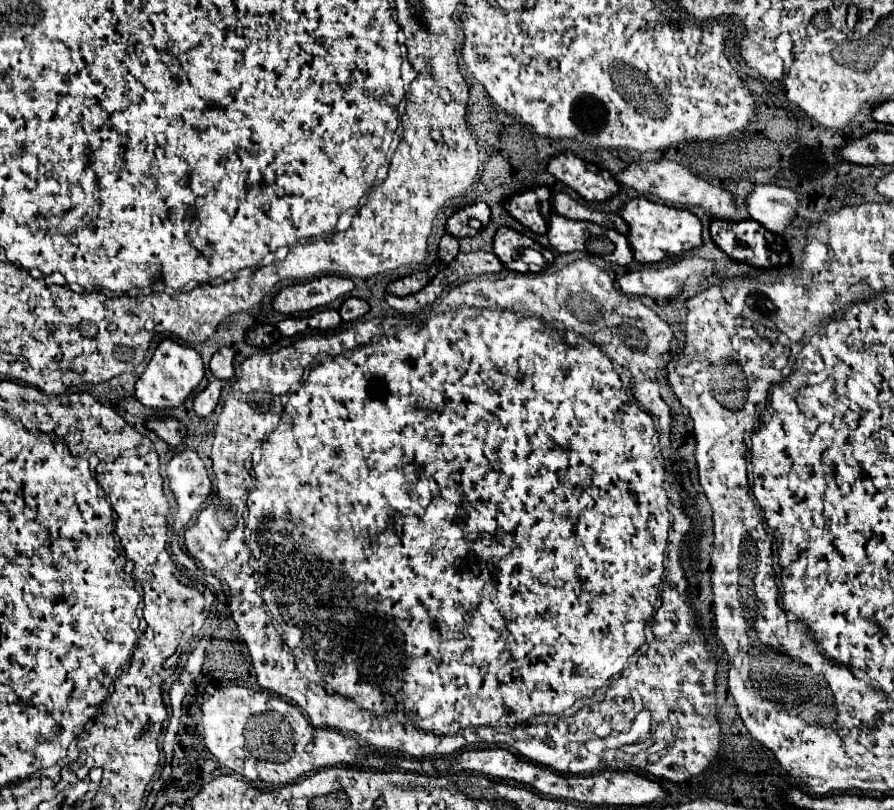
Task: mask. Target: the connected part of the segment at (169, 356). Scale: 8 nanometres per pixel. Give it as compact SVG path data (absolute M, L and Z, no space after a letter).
M164 339L158 343L146 371L136 381L136 397L146 407L178 407L184 403L188 393L202 381L204 363L196 349L182 345L174 339Z

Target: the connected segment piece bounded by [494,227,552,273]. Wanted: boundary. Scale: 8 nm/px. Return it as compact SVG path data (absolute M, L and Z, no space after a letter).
M500 227L500 229L504 229L504 231L496 231L496 233L494 233L494 253L496 253L496 257L500 259L500 263L502 263L506 269L518 271L518 273L526 273L526 271L542 271L542 269L544 269L544 267L532 267L532 265L514 261L512 257L514 257L514 253L516 253L516 249L520 249L520 247L538 249L538 251L548 259L548 263L552 261L552 253L546 251L546 249L542 249L540 245L536 245L530 237L518 233L518 231L510 229L510 227Z

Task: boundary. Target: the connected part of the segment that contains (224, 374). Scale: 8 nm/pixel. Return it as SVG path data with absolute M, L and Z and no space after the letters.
M222 347L220 351L216 351L210 359L210 371L214 373L214 377L218 379L232 379L234 377L234 351L230 347Z

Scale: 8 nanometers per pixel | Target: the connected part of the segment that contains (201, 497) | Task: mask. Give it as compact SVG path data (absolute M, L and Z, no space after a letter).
M190 447L180 449L168 461L166 473L170 481L170 491L178 505L174 527L180 529L190 523L192 515L198 509L202 509L202 503L210 495L210 477L196 449Z

